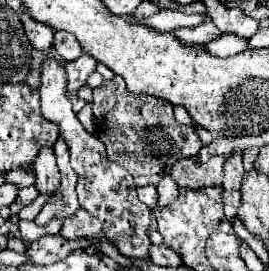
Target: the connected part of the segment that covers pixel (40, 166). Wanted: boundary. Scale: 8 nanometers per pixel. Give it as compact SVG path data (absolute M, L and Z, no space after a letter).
M45 146L41 148L41 152L35 158L35 186L41 194L53 194L57 190L59 184L59 172L57 172L57 164L55 164L55 154L53 154L53 146Z

